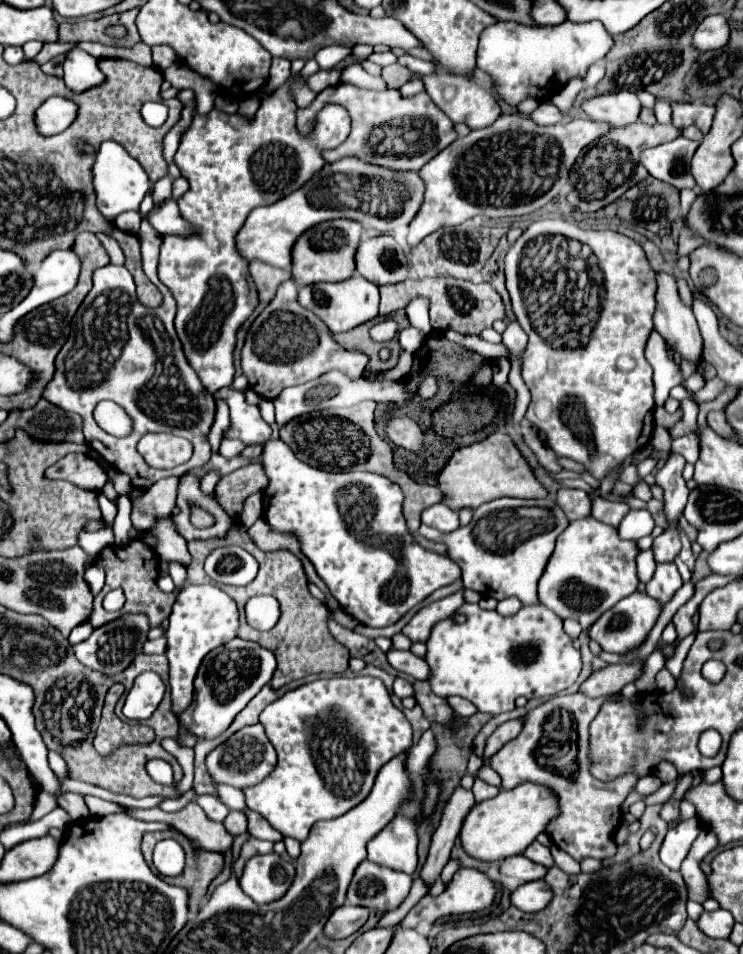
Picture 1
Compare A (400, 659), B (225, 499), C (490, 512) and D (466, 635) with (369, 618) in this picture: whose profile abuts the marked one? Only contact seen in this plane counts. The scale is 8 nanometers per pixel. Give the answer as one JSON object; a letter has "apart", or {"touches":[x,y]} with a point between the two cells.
{"A":"apart","B":{"touches":[265,475]},"C":{"touches":[455,563]},"D":"apart"}

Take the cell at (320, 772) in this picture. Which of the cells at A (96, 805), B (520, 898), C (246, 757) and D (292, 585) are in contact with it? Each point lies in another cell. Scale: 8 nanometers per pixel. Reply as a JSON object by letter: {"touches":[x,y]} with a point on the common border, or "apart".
{"A":"apart","B":"apart","C":{"touches":[276,757]},"D":{"touches":[330,674]}}

